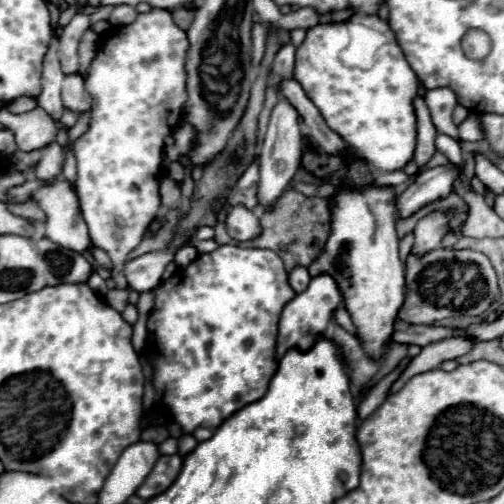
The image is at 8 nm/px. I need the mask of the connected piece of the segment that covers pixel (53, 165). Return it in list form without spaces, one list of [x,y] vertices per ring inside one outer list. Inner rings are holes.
[[[53,142],[51,146],[47,146],[47,150],[41,152],[41,160],[35,168],[35,178],[43,180],[43,182],[53,182],[59,178],[59,174],[63,174],[63,160],[65,160],[65,152],[63,148]]]

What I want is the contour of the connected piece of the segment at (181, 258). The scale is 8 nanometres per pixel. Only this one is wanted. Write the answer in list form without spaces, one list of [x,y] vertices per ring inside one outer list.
[[[183,246],[177,254],[175,254],[175,264],[179,268],[185,268],[187,264],[191,264],[197,258],[197,250],[193,246]]]

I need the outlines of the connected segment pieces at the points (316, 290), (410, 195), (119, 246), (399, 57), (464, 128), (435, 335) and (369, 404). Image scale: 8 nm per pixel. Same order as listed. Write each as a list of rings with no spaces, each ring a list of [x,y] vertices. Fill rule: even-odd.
[[[315,276],[311,280],[311,284],[307,286],[305,292],[297,294],[291,302],[287,302],[287,306],[281,312],[279,318],[279,334],[277,334],[277,358],[281,358],[287,350],[297,348],[301,352],[307,352],[309,348],[313,348],[315,340],[325,334],[325,328],[329,324],[329,318],[333,314],[333,310],[341,304],[339,300],[339,288],[335,286],[331,276]]]
[[[453,164],[449,166],[437,166],[419,172],[409,188],[397,198],[397,210],[401,216],[411,216],[417,212],[423,204],[445,198],[451,194],[453,180],[457,178],[457,168]]]
[[[153,8],[153,12],[149,14],[139,14],[133,24],[111,30],[101,40],[101,48],[89,66],[89,74],[85,76],[85,90],[93,98],[91,108],[93,118],[89,130],[75,140],[75,158],[77,158],[75,188],[79,194],[81,212],[89,226],[93,244],[103,248],[113,262],[111,276],[117,282],[117,288],[127,286],[123,272],[127,254],[141,242],[151,218],[155,218],[161,208],[157,180],[161,176],[159,164],[161,164],[163,140],[181,122],[181,106],[187,100],[185,54],[187,54],[185,32],[173,24],[171,12]]]
[[[353,14],[347,22],[327,22],[309,28],[295,54],[293,78],[319,108],[327,126],[355,148],[370,168],[391,172],[413,158],[417,140],[413,102],[419,80],[407,64],[389,22],[377,14]]]
[[[471,112],[457,126],[457,130],[459,130],[459,140],[471,140],[471,142],[475,142],[475,140],[483,140],[485,138],[485,132],[481,128],[481,116],[475,114],[475,112]]]
[[[395,322],[395,332],[393,332],[393,340],[399,344],[415,344],[415,346],[425,346],[429,342],[441,340],[451,336],[453,330],[451,328],[437,328],[437,326],[415,326],[415,324],[403,324],[403,322]]]
[[[409,358],[401,360],[399,366],[397,366],[391,374],[387,374],[383,380],[379,380],[379,382],[371,388],[371,392],[367,394],[367,398],[365,398],[365,400],[359,404],[359,408],[357,408],[357,414],[359,414],[359,420],[361,420],[361,422],[363,422],[367,416],[371,416],[371,414],[385,402],[387,390],[389,390],[389,386],[391,386],[391,382],[403,372],[403,368],[407,366],[407,362],[409,362]]]

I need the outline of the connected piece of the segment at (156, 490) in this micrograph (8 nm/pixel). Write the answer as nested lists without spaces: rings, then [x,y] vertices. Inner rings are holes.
[[[179,454],[161,456],[157,460],[157,464],[153,466],[153,470],[149,472],[149,476],[137,488],[135,494],[141,496],[141,498],[145,498],[145,500],[161,494],[163,490],[167,490],[173,484],[173,480],[177,478],[177,474],[181,472],[181,466],[183,466],[183,458]]]

